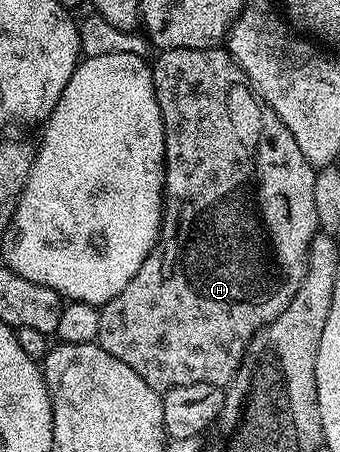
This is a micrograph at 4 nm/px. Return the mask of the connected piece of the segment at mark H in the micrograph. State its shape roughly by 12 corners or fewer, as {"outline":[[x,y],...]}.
{"outline":[[222,46],[151,63],[163,222],[98,344],[226,388],[316,168]]}

